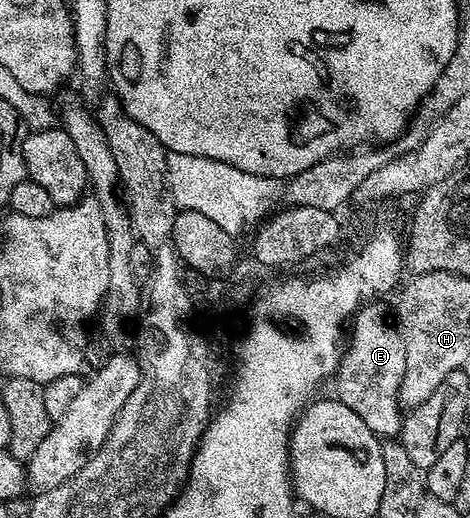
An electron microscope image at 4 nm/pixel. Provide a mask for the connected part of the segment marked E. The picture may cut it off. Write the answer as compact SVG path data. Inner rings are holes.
M370 301L362 305L351 322L351 336L347 338L343 355L339 360L339 376L345 379L345 405L363 418L364 424L381 438L396 437L401 431L401 412L392 401L396 397L397 388L406 366L406 355L403 351L401 334L391 325L387 318L384 301ZM384 396L390 402L373 402Z

